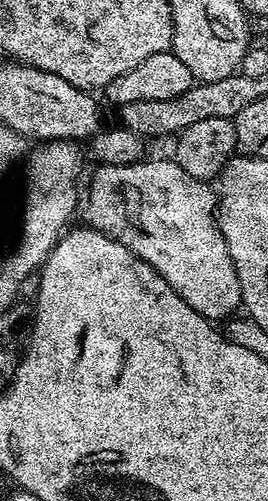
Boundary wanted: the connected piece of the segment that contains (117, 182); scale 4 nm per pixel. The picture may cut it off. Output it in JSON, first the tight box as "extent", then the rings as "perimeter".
{"extent":[88,159,241,323],"perimeter":[[[145,159],[129,165],[102,165],[95,170],[92,182],[88,185],[88,213],[92,216],[91,228],[106,234],[110,239],[122,243],[138,259],[150,263],[194,311],[213,323],[231,318],[241,308],[240,284],[230,259],[230,251],[216,225],[217,194],[207,181],[186,175],[175,159],[151,161]]]}

